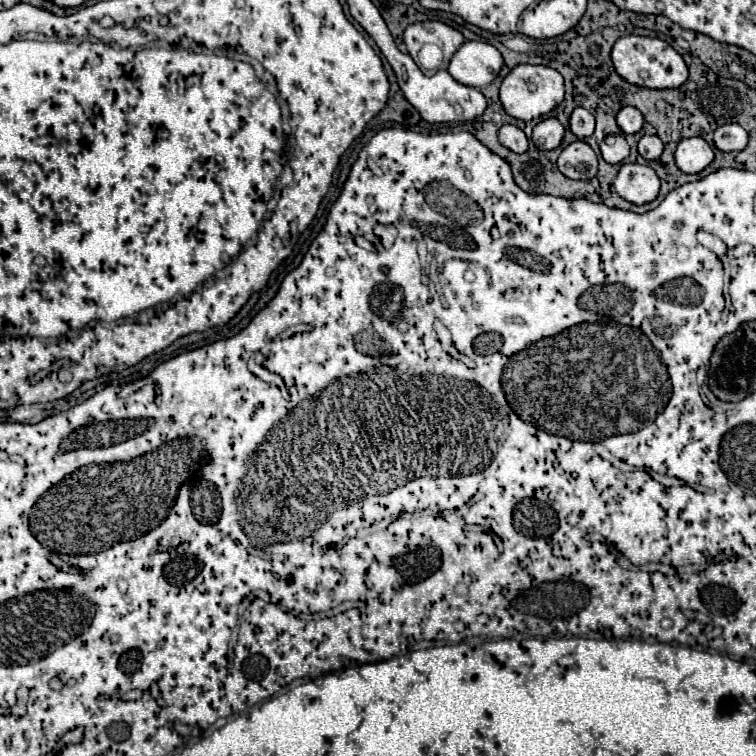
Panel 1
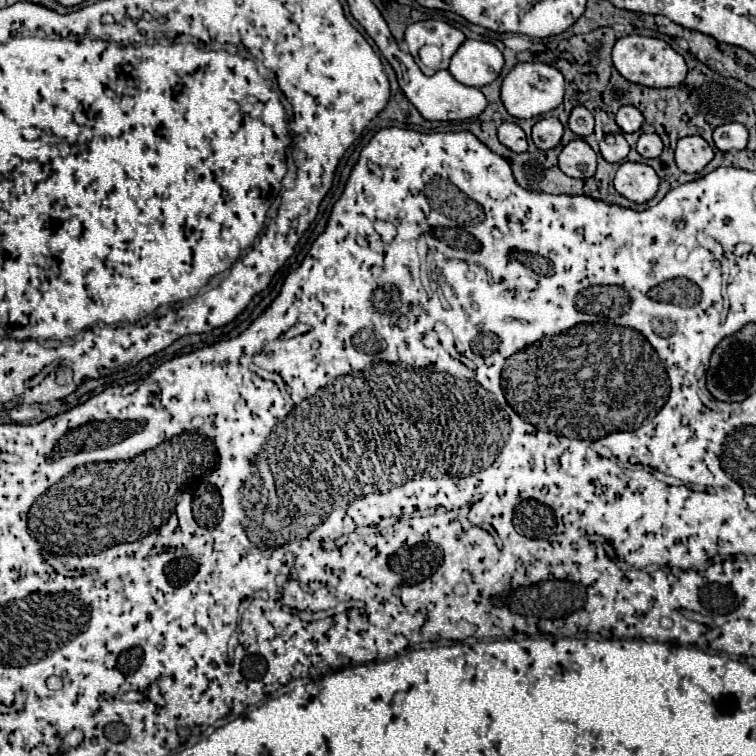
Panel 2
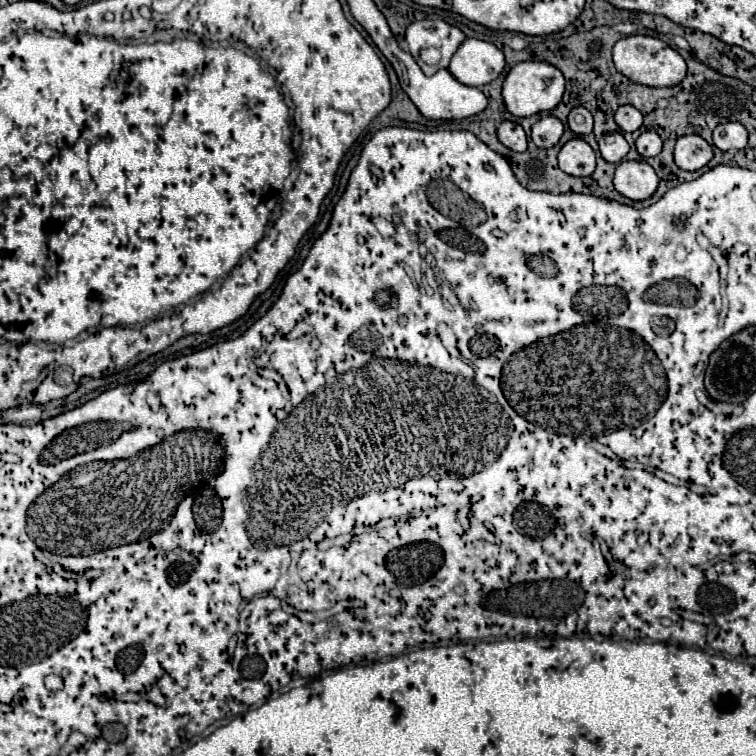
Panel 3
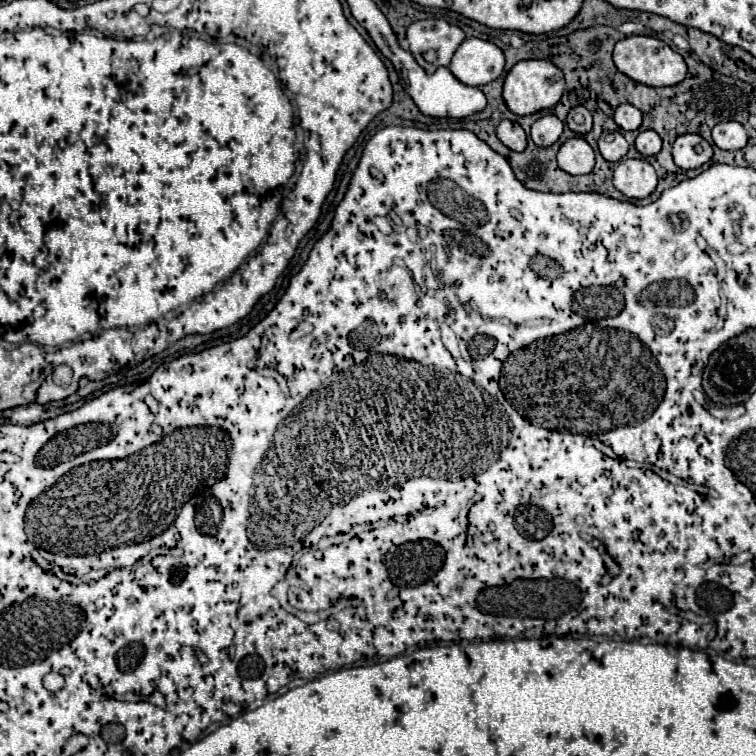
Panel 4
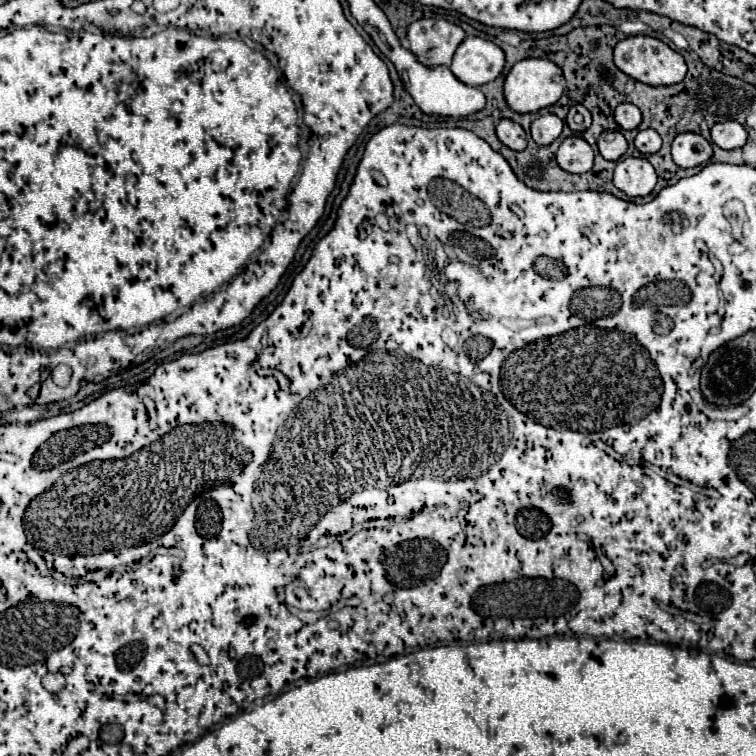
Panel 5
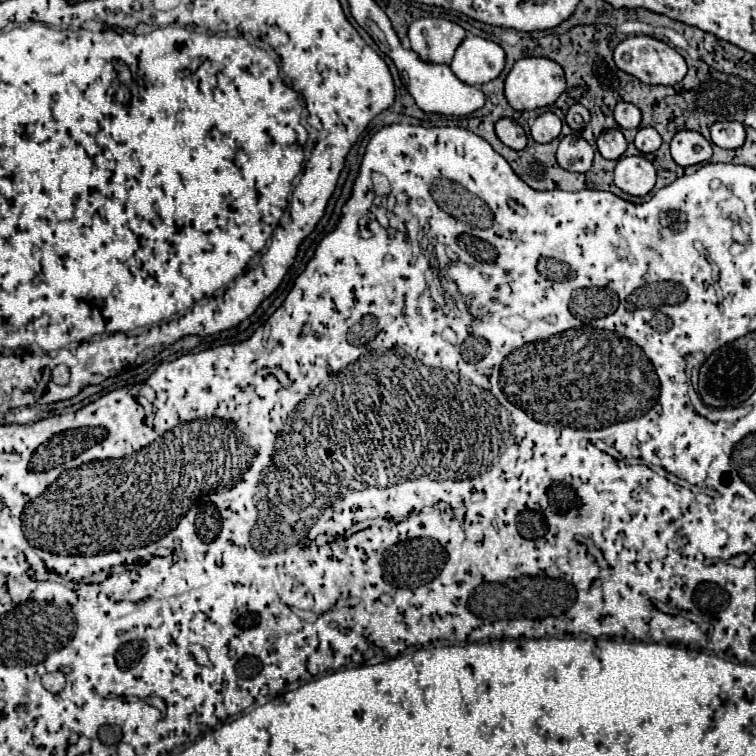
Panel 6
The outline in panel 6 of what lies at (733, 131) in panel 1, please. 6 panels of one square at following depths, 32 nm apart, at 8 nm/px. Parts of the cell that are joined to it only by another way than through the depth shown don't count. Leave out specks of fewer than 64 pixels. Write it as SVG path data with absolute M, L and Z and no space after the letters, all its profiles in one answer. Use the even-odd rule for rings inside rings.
M716 122L710 128L712 142L720 148L740 148L746 140L746 130L740 122Z

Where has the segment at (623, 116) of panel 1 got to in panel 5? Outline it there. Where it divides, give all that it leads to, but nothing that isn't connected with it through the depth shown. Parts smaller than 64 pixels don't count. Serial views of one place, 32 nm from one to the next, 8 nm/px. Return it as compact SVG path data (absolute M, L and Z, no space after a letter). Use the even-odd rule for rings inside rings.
M618 104L614 110L614 120L622 130L636 130L642 122L642 114L634 104Z

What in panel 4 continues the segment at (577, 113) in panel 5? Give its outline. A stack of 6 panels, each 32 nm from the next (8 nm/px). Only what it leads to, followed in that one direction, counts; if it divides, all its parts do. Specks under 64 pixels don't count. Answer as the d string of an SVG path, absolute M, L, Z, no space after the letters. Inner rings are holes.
M574 106L570 112L568 112L568 118L566 118L566 124L572 132L584 136L592 130L592 114L584 108L584 106Z

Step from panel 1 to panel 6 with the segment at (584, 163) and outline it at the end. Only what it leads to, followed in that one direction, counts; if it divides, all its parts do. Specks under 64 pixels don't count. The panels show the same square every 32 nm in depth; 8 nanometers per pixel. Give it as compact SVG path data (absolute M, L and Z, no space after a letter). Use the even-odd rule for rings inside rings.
M580 134L564 136L556 152L558 164L568 172L588 172L588 168L592 166L592 158L594 150Z

